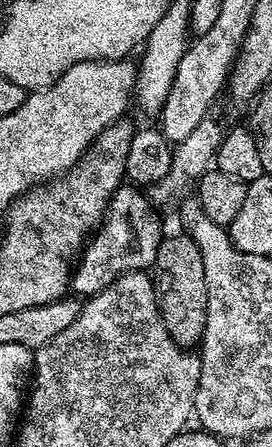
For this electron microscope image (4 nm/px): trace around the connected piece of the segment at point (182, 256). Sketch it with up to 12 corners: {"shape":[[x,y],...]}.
{"shape":[[187,234],[154,265],[160,323],[192,350],[206,330],[206,270]]}

